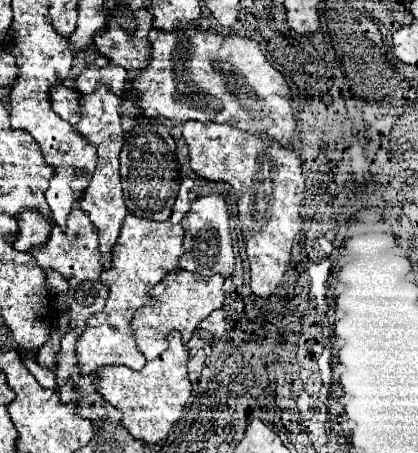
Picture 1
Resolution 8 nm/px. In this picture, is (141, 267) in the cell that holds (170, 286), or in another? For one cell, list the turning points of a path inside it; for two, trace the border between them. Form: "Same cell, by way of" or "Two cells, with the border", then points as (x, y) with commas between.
Two cells, with the border (148, 360), (138, 348), (132, 326), (133, 317), (141, 307), (154, 302), (150, 292), (155, 285), (161, 283), (167, 275), (180, 272), (181, 270)

